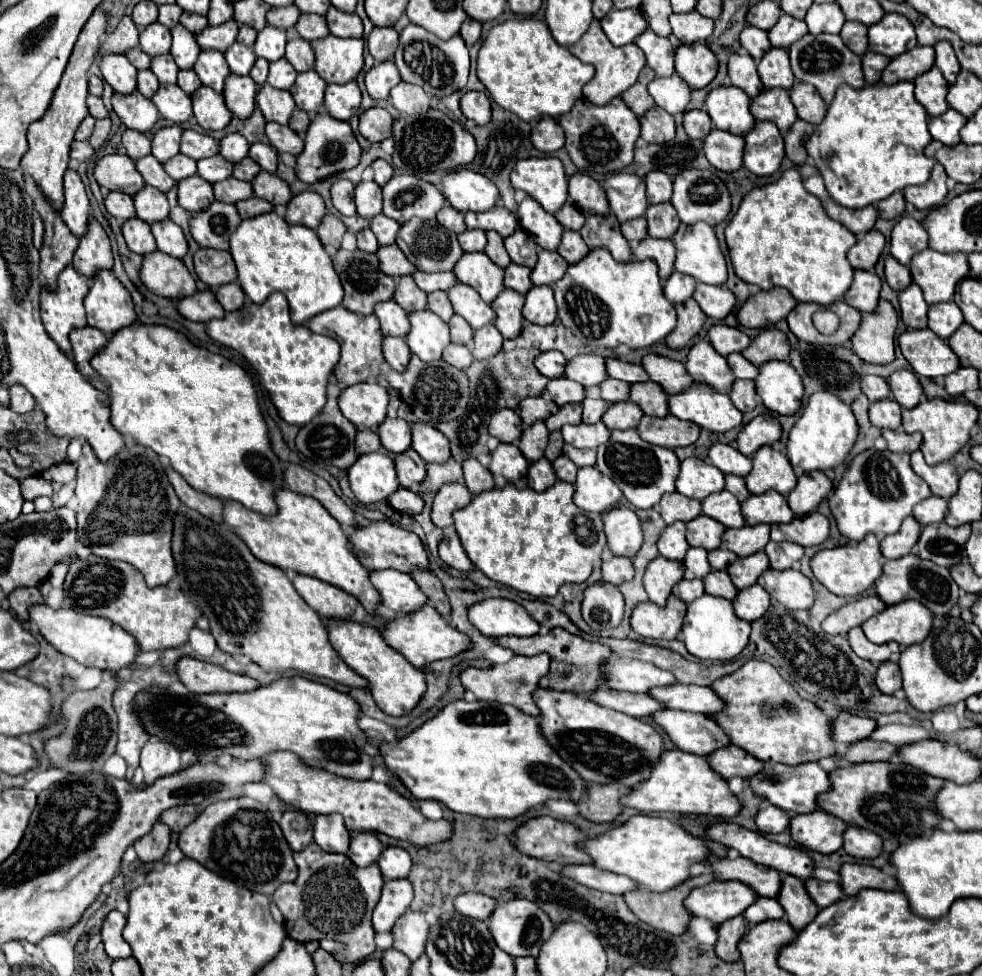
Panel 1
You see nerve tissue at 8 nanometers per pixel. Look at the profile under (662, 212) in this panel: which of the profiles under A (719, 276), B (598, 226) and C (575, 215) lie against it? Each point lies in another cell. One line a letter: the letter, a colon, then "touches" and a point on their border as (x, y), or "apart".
A: touches (676, 231)
B: apart
C: apart

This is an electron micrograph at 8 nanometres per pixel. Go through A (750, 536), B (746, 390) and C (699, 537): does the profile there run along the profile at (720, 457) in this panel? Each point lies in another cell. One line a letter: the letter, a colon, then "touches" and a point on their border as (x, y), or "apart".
A: apart
B: apart
C: apart

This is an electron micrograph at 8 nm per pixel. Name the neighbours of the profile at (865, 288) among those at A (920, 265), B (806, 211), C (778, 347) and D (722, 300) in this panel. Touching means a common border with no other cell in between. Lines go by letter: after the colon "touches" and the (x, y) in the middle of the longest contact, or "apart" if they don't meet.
A: apart
B: touches (849, 285)
C: apart
D: apart

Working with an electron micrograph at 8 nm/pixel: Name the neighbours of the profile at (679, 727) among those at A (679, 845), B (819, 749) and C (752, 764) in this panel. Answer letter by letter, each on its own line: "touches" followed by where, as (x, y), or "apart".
A: apart
B: touches (722, 729)
C: touches (719, 749)

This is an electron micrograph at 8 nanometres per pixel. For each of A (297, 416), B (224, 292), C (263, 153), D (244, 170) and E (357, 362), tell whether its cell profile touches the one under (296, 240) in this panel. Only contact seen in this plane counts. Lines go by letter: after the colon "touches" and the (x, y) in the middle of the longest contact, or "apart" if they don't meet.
A: touches (286, 301)
B: touches (242, 290)
C: apart
D: apart
E: touches (322, 311)

